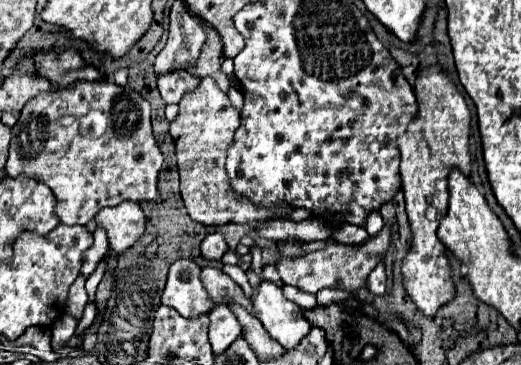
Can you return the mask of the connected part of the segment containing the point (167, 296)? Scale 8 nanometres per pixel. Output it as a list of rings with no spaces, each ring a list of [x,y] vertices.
[[[176,260],[170,266],[162,292],[162,304],[176,308],[184,318],[196,318],[214,308],[200,282],[200,266],[194,260]]]

